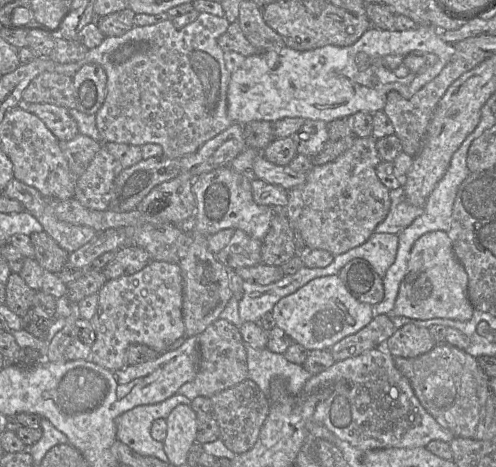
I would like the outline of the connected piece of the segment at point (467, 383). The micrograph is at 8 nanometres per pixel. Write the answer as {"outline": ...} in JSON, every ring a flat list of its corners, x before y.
{"outline":[[447,342,437,343,429,352,415,358,394,357,397,369,409,380,415,395,425,410,455,437,473,438,479,423,480,404,477,396,476,382,468,366,462,349]]}

